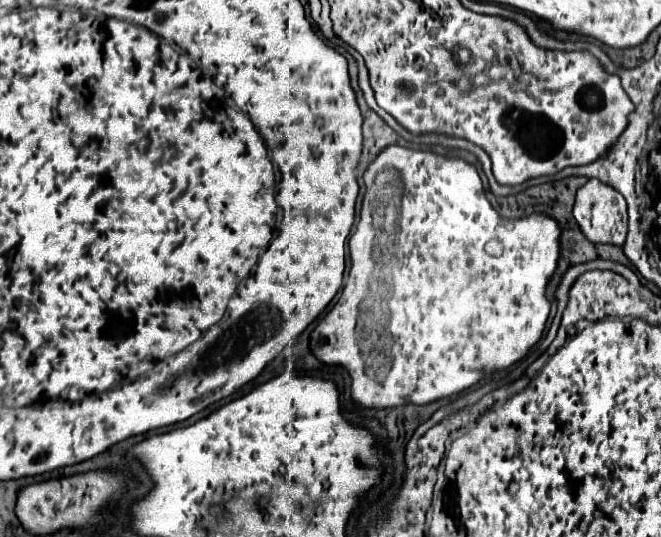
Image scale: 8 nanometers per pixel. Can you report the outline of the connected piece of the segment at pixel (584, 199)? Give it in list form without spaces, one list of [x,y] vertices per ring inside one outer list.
[[[589,179],[577,191],[573,217],[577,219],[579,227],[585,231],[589,241],[623,245],[625,235],[627,235],[627,203],[625,203],[625,197],[617,189],[607,187],[607,183],[599,181],[599,179]]]

